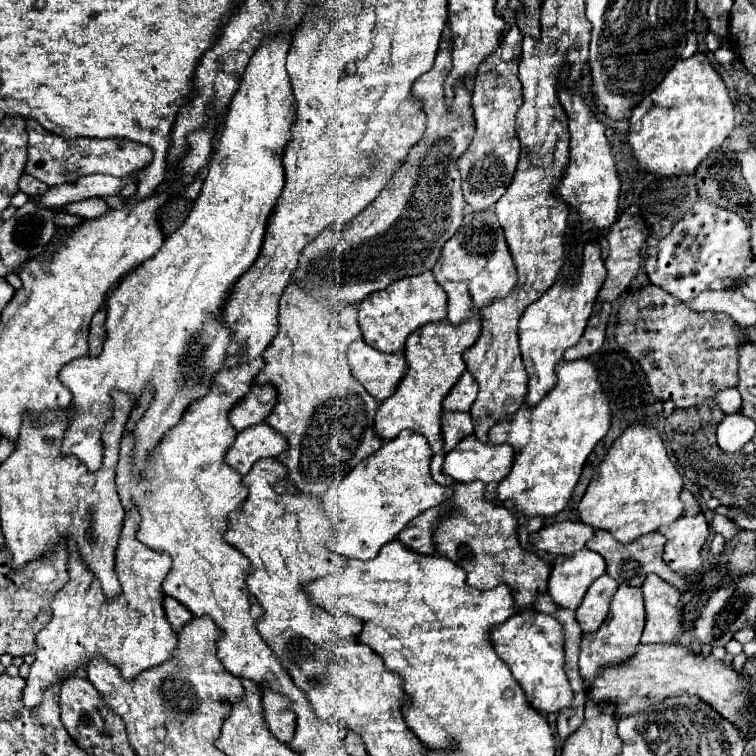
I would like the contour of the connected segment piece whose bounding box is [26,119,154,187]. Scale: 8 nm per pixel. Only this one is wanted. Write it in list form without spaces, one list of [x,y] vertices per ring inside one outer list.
[[[26,119],[26,131],[28,131],[28,161],[26,161],[26,173],[44,181],[48,187],[74,183],[80,177],[92,175],[92,173],[104,173],[114,177],[124,177],[132,171],[138,171],[146,167],[154,151],[148,145],[130,141],[130,139],[92,139],[92,137],[76,137],[66,139],[56,137],[54,133],[48,133],[38,121]]]

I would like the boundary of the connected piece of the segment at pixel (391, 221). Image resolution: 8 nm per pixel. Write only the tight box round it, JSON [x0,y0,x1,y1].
[294,37,474,305]

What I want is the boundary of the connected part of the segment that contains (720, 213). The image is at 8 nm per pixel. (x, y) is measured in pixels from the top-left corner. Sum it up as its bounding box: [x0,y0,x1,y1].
[644,201,752,301]

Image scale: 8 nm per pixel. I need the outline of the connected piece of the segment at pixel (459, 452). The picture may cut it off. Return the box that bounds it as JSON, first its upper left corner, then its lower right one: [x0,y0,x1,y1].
[444,435,514,483]

